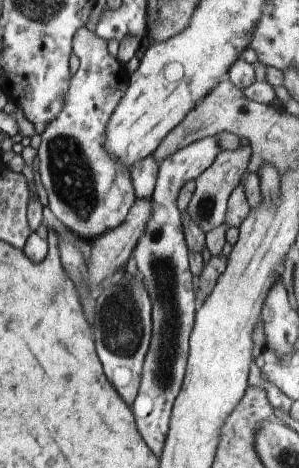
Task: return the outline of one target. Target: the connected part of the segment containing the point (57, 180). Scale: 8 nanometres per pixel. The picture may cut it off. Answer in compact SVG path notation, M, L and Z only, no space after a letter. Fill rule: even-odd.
M86 26L78 29L73 36L72 51L80 59L79 69L71 78L67 101L57 117L40 133L41 143L37 151L39 158L39 177L47 192L47 202L51 211L65 227L80 238L92 241L121 226L127 219L131 207L136 202L135 189L131 181L131 169L124 169L121 163L113 161L105 151L105 131L111 112L119 105L127 91L129 76L117 57L110 55L107 41L101 39Z

